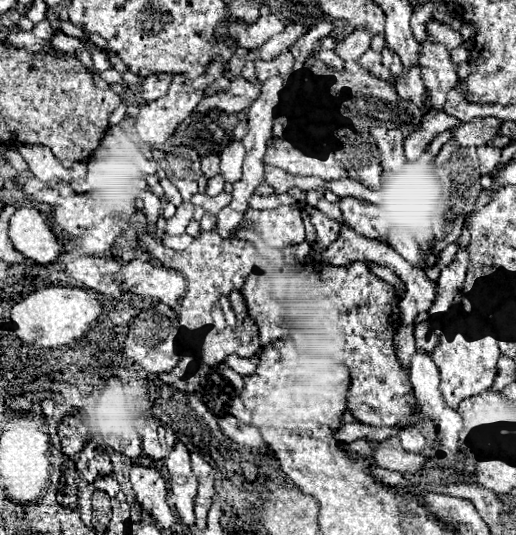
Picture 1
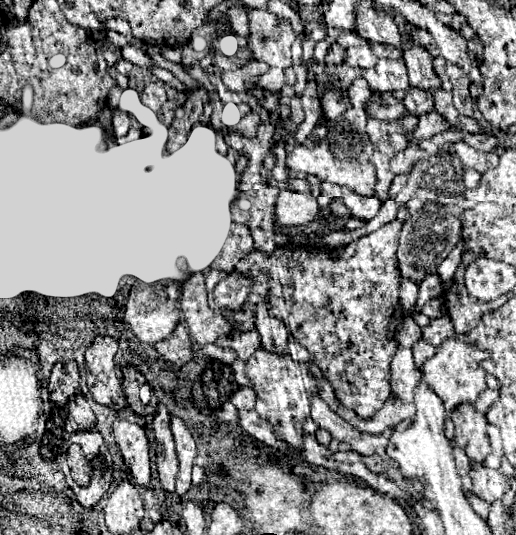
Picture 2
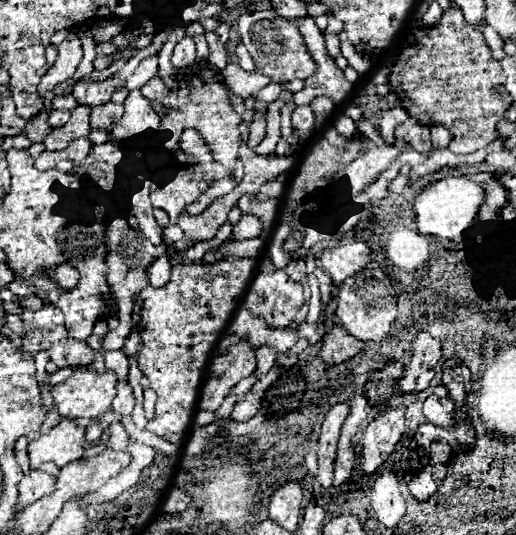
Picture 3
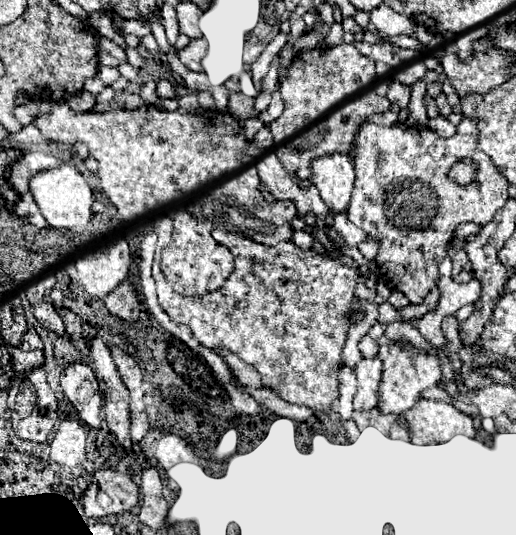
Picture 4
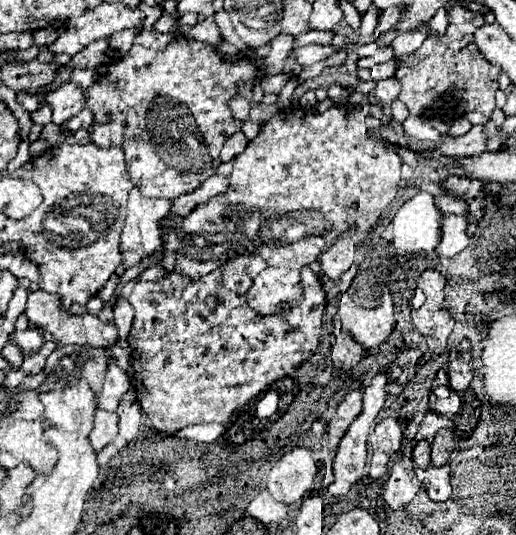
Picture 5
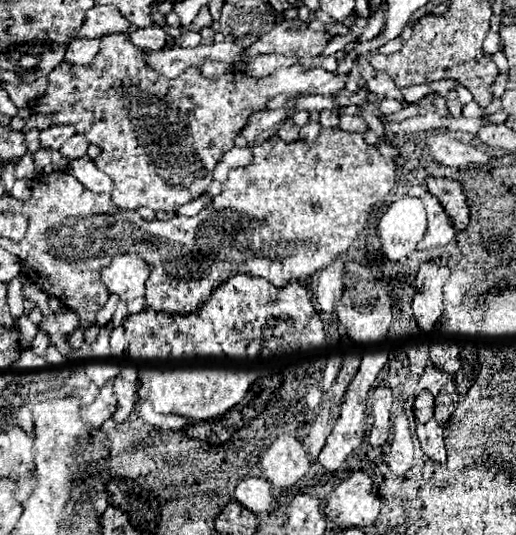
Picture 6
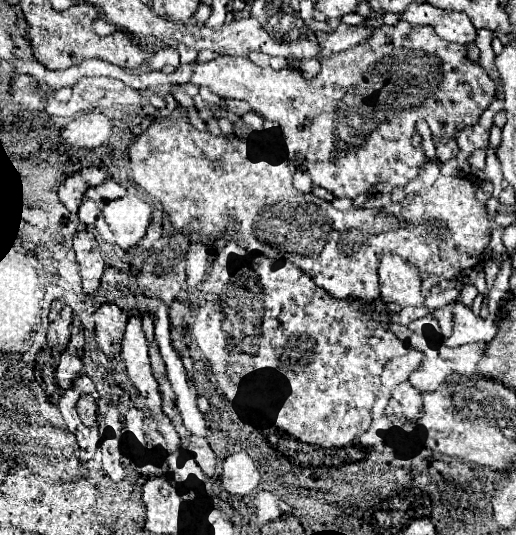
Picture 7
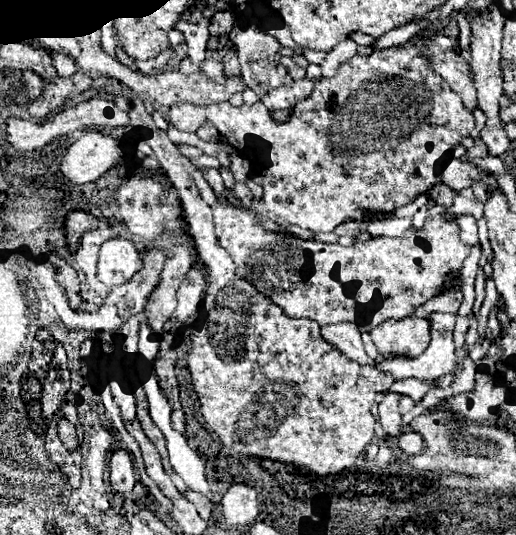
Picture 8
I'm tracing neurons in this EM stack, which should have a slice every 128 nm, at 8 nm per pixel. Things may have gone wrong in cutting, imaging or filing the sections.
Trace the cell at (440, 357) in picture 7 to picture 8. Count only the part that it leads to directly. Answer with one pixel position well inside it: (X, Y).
(348, 341)

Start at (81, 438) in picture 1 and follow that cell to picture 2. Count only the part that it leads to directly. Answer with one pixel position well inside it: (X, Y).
(65, 378)

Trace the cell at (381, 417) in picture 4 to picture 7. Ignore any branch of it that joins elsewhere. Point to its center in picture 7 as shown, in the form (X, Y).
(411, 400)

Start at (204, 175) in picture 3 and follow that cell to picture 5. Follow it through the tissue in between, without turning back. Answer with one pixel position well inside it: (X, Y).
(142, 235)

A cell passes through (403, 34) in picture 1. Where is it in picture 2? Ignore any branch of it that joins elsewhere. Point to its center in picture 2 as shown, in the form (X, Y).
(418, 59)

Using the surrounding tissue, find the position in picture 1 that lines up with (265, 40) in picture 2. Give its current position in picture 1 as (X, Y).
(264, 55)

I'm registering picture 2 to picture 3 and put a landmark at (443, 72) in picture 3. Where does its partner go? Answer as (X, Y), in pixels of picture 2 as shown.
(70, 69)

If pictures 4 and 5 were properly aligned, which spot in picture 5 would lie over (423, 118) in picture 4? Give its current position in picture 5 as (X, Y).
(62, 139)

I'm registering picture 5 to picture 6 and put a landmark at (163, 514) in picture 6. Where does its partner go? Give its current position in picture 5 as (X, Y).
(166, 523)

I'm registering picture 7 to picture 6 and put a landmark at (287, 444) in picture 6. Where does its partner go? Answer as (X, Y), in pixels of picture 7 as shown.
(227, 464)

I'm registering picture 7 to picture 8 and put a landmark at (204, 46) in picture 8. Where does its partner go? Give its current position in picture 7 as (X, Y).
(231, 7)

